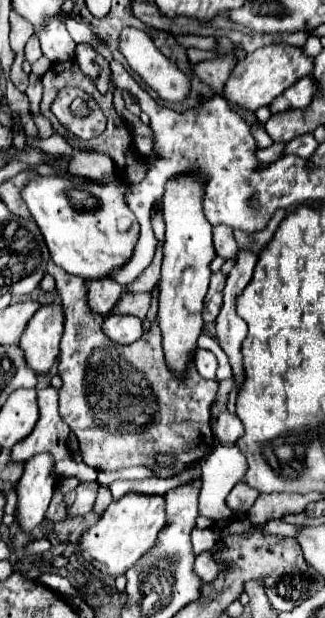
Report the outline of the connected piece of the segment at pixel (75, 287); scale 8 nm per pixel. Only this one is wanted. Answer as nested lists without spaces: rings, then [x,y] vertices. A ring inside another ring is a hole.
[[[54,263],[48,265],[48,273],[56,279],[56,289],[64,305],[64,337],[60,343],[58,373],[64,381],[60,389],[60,415],[68,427],[76,433],[80,443],[82,461],[96,471],[118,471],[134,465],[154,467],[158,477],[170,477],[196,463],[212,451],[212,431],[210,431],[210,403],[218,393],[218,381],[202,379],[194,367],[188,363],[184,377],[178,377],[166,367],[162,351],[162,333],[158,329],[158,319],[152,323],[150,331],[132,345],[118,345],[106,339],[102,331],[104,317],[94,315],[87,301],[87,288],[84,279],[68,275]],[[164,453],[174,459],[174,467],[162,467],[156,457]]]

